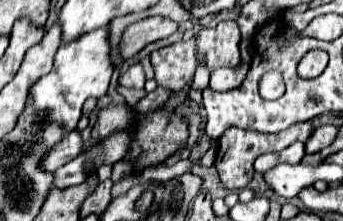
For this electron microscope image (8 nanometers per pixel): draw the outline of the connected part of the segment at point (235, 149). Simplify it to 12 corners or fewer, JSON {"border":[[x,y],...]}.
{"border":[[314,123],[280,133],[226,129],[216,169],[228,189],[244,189],[254,159],[306,141]]}

